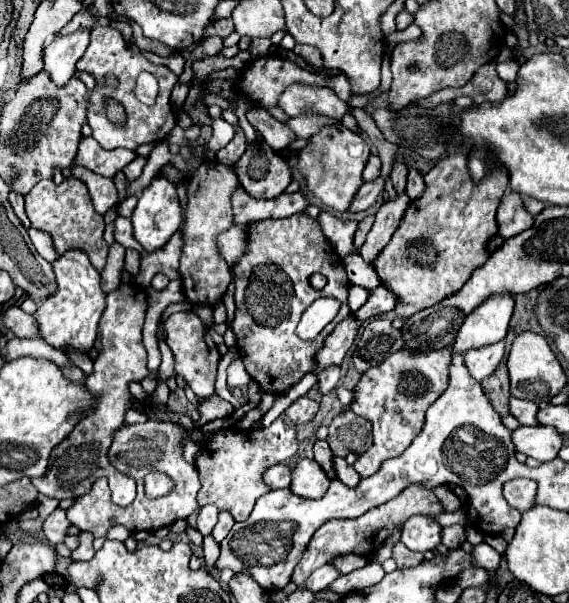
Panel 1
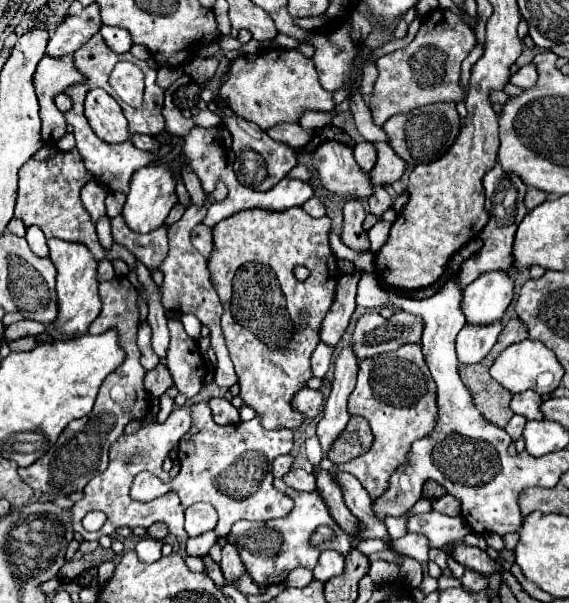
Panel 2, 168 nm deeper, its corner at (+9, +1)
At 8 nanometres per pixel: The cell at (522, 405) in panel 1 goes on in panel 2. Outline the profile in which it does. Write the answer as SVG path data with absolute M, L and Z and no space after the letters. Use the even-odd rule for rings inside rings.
M528 389L528 391L522 391L522 393L514 395L514 399L510 403L510 409L518 415L524 415L528 421L532 421L532 419L544 419L542 411L540 411L540 405L542 405L542 397Z

